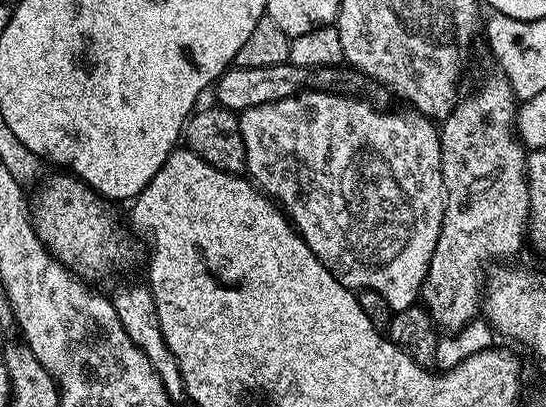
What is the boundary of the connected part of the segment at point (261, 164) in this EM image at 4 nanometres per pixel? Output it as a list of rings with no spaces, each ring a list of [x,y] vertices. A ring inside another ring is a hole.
[[[302,91],[282,101],[240,110],[248,176],[270,198],[280,202],[296,232],[330,273],[348,282],[352,289],[357,285],[374,285],[393,311],[409,309],[418,304],[436,245],[433,237],[412,234],[419,223],[415,216],[417,209],[411,207],[413,185],[405,189],[405,185],[398,184],[387,163],[389,149],[381,152],[378,136],[365,129],[365,125],[377,125],[377,117],[374,116],[373,121],[369,121],[369,117],[361,121],[361,113],[353,113],[353,105],[349,105],[352,96],[333,101],[336,92],[321,92],[324,93]]]

